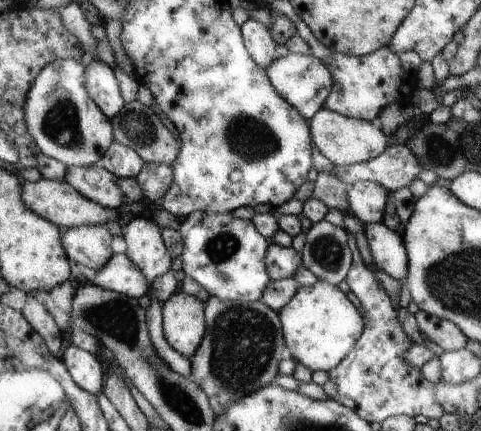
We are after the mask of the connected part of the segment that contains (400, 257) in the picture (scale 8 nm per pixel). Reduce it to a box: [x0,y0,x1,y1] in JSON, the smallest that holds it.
[364,223,409,281]

